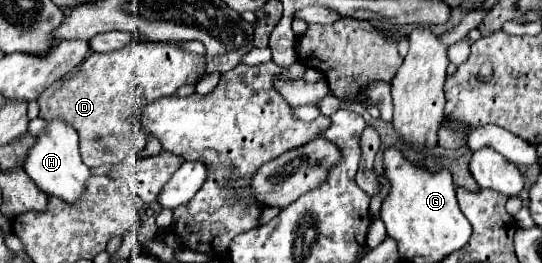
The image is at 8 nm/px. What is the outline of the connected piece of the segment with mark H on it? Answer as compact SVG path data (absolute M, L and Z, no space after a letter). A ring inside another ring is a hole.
M60 119L50 121L46 131L38 137L36 145L28 151L24 171L40 187L40 191L44 191L50 197L58 197L68 205L76 205L82 199L86 181L92 177L90 167L82 163L78 153L78 133Z

